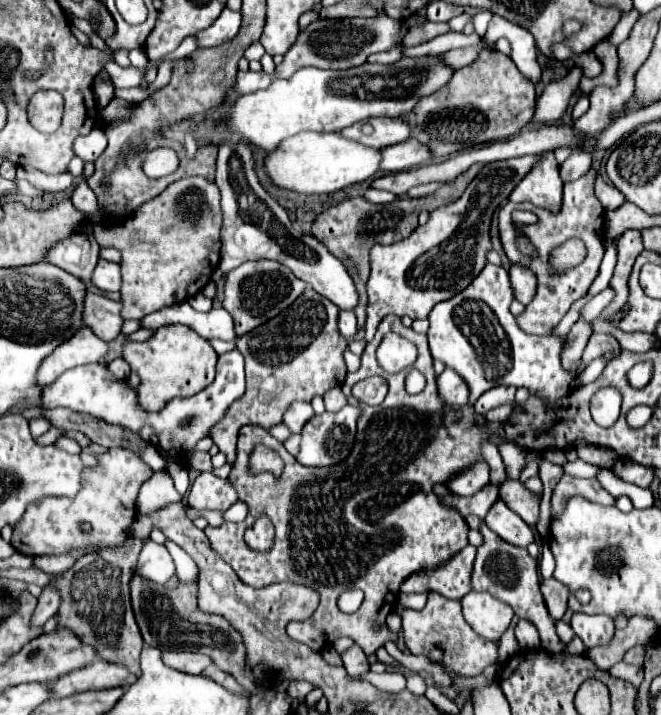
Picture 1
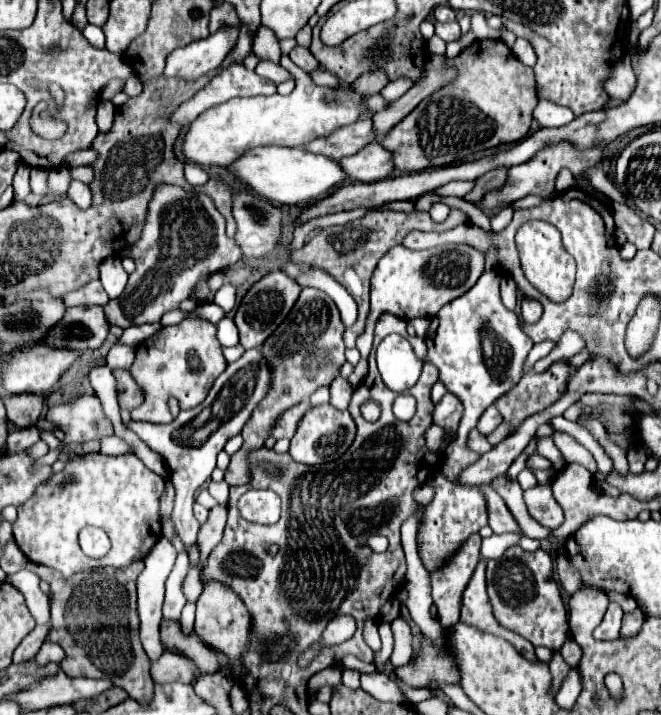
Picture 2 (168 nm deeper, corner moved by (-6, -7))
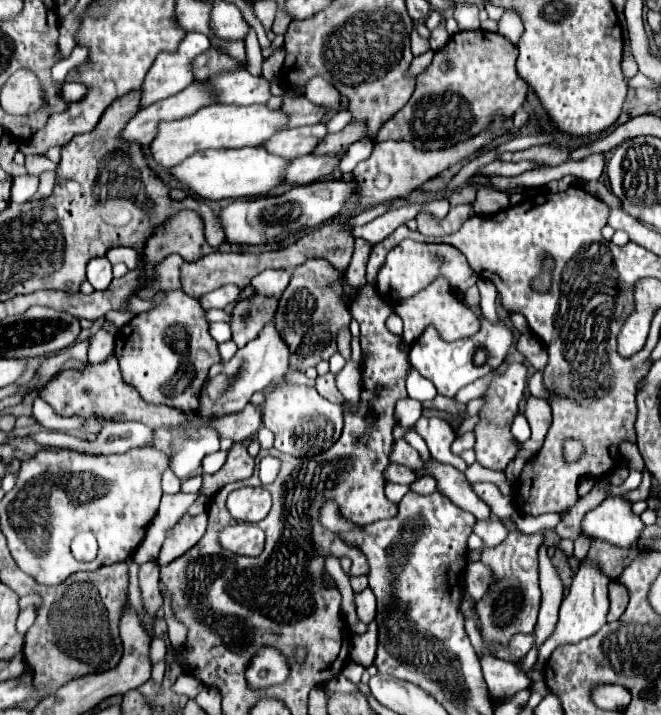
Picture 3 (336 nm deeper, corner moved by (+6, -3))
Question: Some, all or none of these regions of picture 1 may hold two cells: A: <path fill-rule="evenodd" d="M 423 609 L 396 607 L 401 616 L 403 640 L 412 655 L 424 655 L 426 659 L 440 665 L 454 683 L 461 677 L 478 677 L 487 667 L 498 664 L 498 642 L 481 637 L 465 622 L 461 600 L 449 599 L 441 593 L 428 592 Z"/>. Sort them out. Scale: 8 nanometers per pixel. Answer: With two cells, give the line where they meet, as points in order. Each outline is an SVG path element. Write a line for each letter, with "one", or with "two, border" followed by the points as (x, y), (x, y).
A: one

